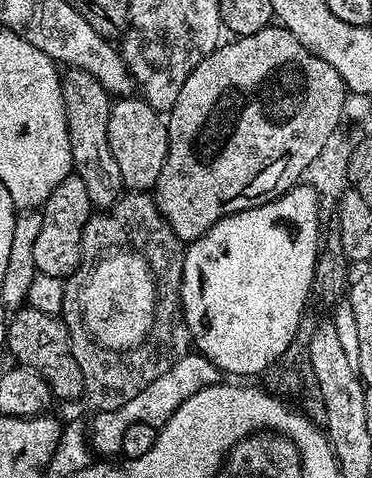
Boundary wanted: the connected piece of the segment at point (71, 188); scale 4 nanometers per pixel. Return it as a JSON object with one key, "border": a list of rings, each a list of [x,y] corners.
{"border":[[[74,174],[67,176],[61,182],[61,186],[57,186],[53,194],[49,194],[41,211],[43,213],[41,230],[33,242],[35,271],[40,276],[68,278],[78,269],[82,258],[82,231],[85,230],[85,224],[93,214],[85,182],[81,182],[81,178]]]}

